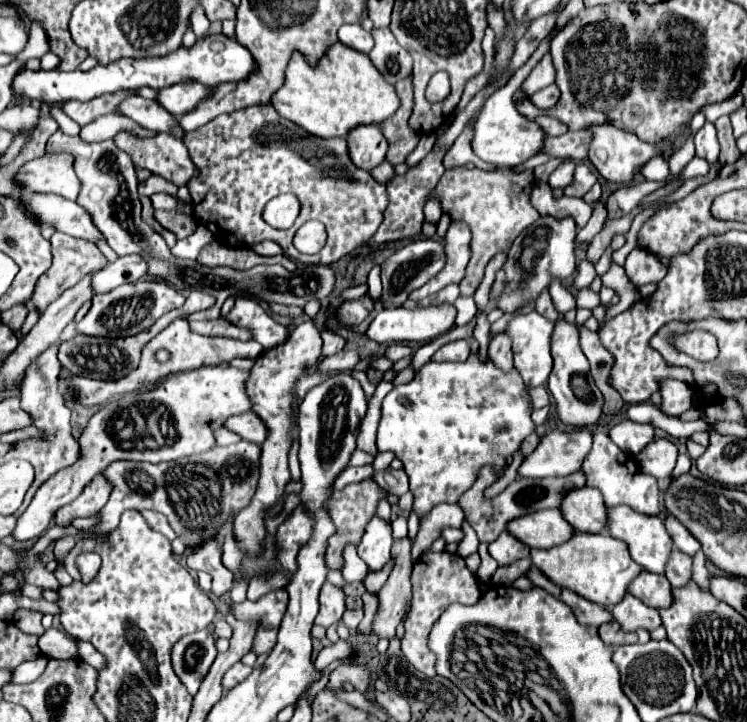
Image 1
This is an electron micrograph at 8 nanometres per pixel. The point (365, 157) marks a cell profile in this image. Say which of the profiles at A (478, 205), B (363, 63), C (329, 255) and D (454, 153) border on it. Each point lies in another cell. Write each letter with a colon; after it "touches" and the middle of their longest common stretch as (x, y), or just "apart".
A: apart
B: touches (361, 125)
C: touches (352, 159)
D: apart

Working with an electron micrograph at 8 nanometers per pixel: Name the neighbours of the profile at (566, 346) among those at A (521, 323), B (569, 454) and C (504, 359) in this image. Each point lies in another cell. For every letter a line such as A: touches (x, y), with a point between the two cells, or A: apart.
A: touches (550, 353)
B: touches (582, 428)
C: apart

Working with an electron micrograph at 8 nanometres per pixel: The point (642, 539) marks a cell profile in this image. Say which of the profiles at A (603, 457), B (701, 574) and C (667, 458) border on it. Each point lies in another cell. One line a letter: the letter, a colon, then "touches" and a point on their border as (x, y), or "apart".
A: touches (634, 509)
B: apart
C: apart

